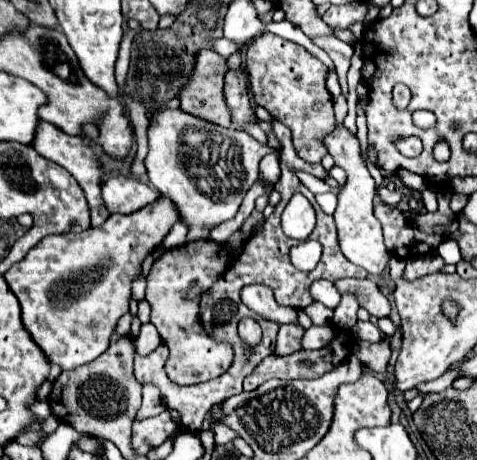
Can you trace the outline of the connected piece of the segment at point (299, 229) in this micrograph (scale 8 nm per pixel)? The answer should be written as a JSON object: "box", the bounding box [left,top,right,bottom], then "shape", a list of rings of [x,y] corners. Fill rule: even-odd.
{"box":[281,193,315,241],"shape":[[[301,193],[293,195],[287,203],[281,216],[281,227],[287,237],[299,241],[305,241],[315,229],[315,211]]]}

